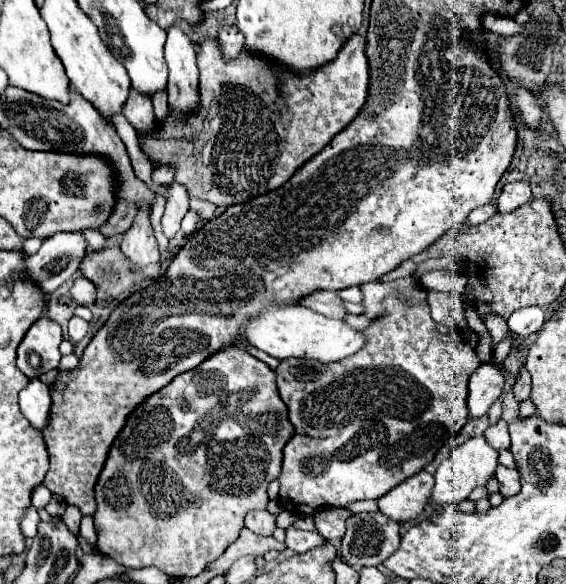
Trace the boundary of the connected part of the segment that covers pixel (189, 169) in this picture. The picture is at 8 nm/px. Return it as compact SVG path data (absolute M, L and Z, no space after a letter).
M356 33L344 43L334 61L316 69L308 77L298 77L276 63L248 53L240 53L234 61L226 63L218 41L204 39L198 53L200 111L190 117L178 117L170 111L166 123L160 125L158 131L140 135L140 147L154 167L174 165L174 181L186 185L190 197L210 201L216 207L246 203L262 193L274 191L284 185L300 165L314 157L314 153L322 151L362 109L368 95L368 59L364 47L366 39Z

